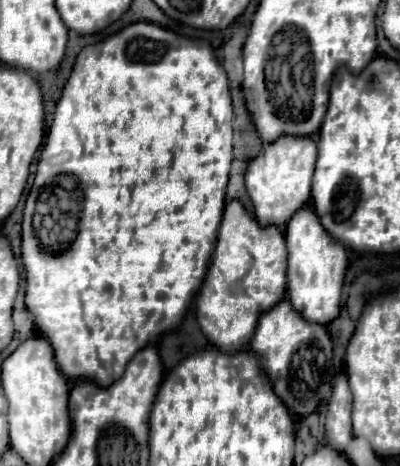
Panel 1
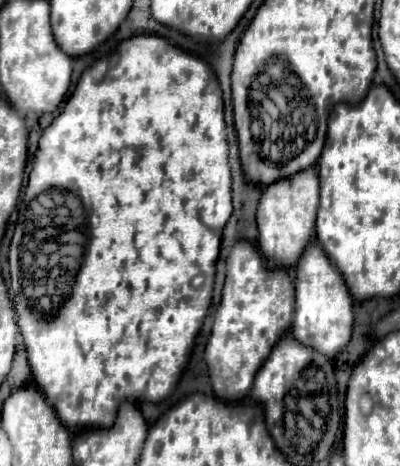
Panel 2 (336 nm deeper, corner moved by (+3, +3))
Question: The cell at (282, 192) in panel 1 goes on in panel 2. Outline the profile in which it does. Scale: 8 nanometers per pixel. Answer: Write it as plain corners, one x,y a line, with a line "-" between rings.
307,168
291,178
279,178
271,182
263,192
257,206
257,228
259,228
259,250
269,262
269,266
291,268
297,264
301,250
313,240
315,216
319,202
319,182
315,168

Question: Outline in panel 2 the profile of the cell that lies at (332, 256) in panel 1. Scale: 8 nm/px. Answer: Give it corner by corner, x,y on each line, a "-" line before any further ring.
309,244
297,262
295,272
295,318
291,332
301,344
313,346
327,358
335,358
349,342
353,328
353,300
341,272
329,262
327,254

